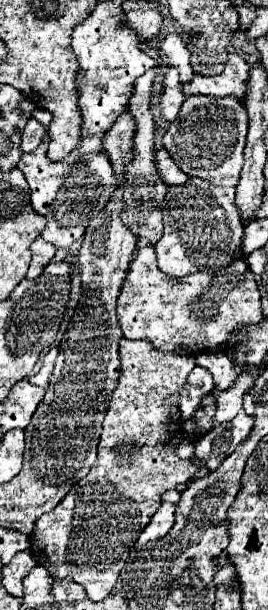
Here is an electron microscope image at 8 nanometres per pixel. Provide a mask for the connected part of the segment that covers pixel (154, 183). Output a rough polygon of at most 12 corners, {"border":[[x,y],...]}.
{"border":[[134,87],[134,163],[126,169],[122,221],[138,237],[162,237],[168,187],[154,163],[150,87]]}

